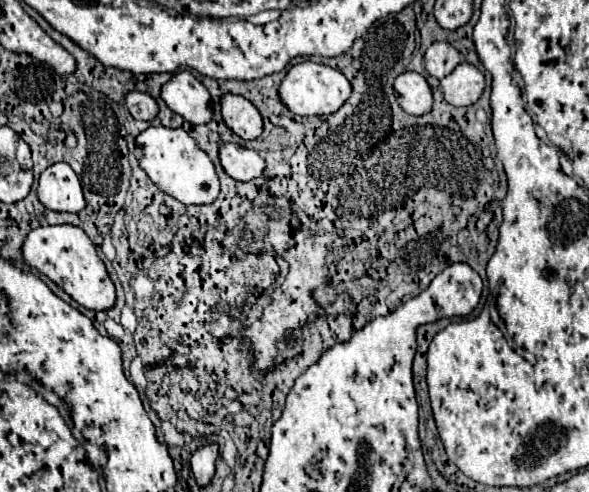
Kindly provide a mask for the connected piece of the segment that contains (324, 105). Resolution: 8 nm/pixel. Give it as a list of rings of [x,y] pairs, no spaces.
[[[304,60],[304,62],[294,64],[286,72],[284,80],[280,82],[278,94],[280,94],[282,104],[292,114],[298,114],[298,116],[314,116],[314,114],[324,116],[324,114],[336,112],[350,98],[352,86],[340,70],[334,70],[334,68],[324,66],[324,64],[314,64],[312,60]]]

